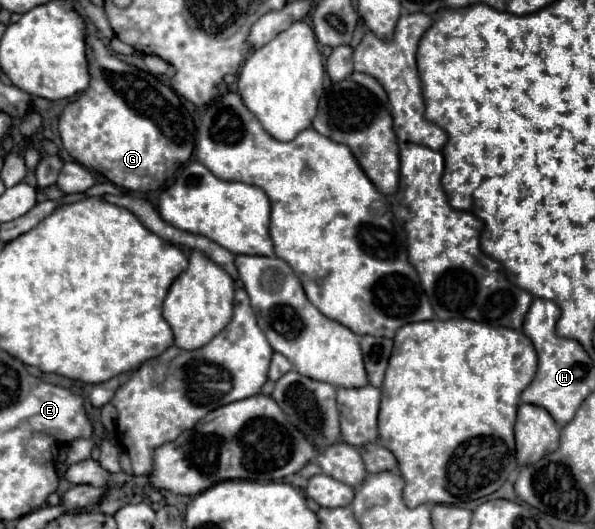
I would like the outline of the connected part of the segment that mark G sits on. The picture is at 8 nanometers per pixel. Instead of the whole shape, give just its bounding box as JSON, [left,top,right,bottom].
[59,34,195,192]

